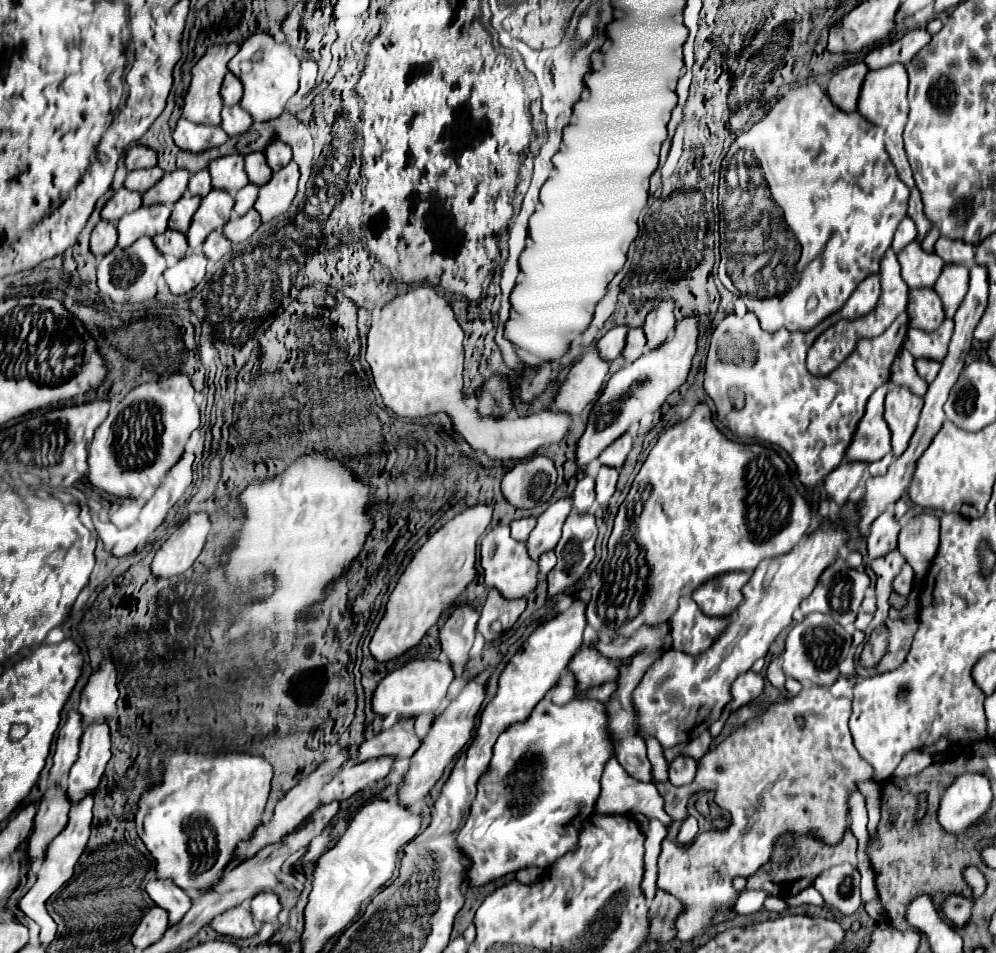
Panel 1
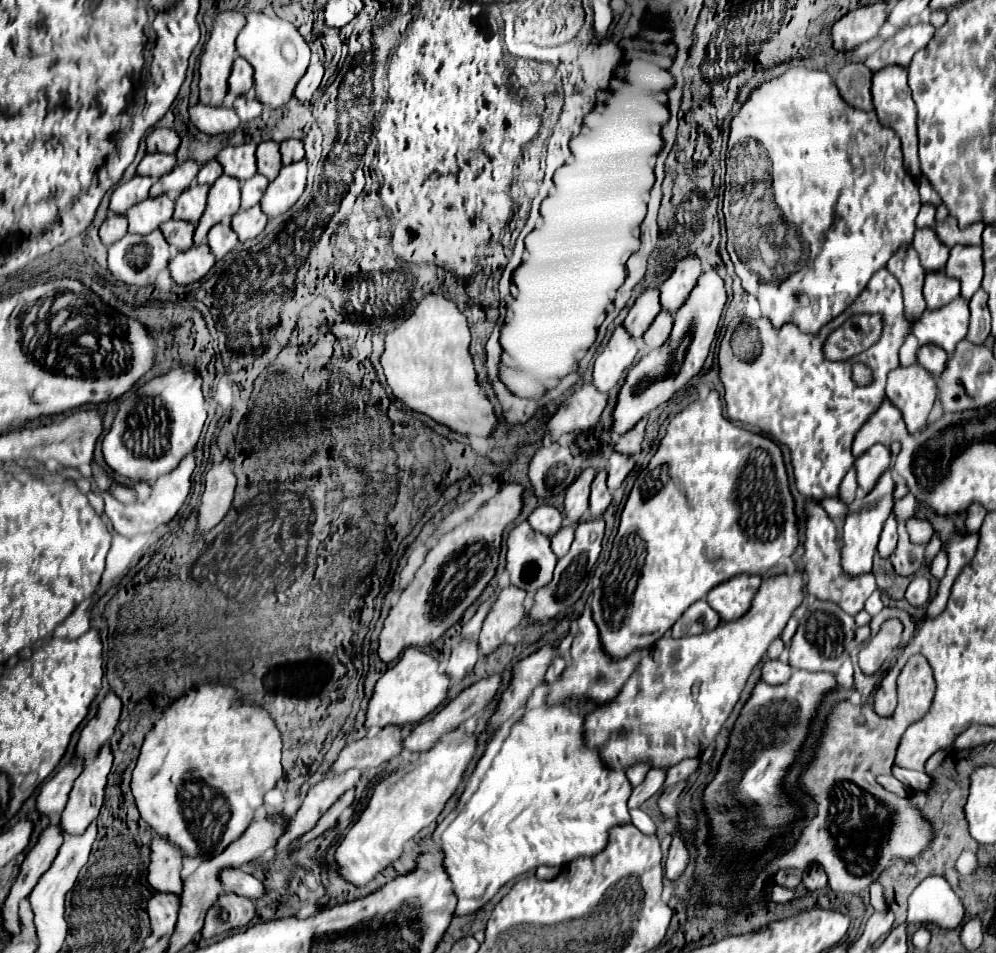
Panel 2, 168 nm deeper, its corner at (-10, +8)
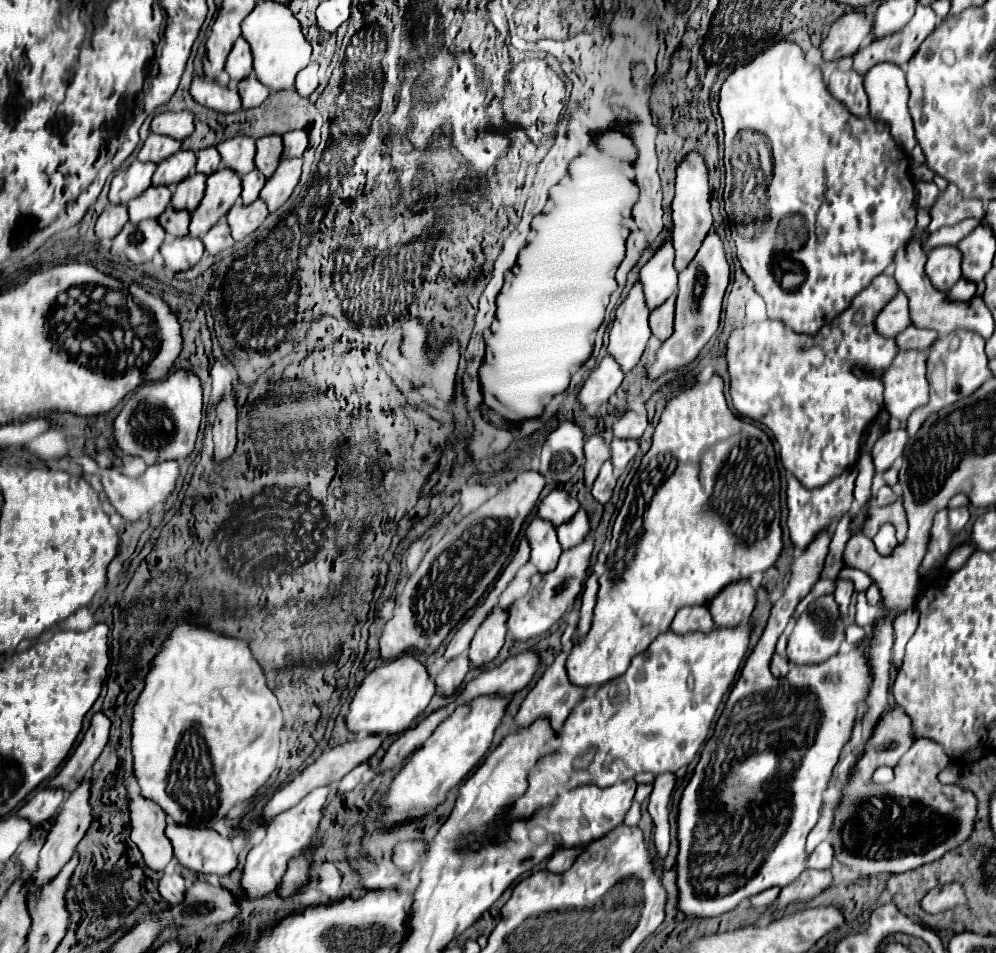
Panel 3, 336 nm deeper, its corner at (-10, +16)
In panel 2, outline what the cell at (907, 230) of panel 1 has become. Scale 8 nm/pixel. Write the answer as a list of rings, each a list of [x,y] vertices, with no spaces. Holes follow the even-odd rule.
[[[923,204],[921,212],[917,216],[917,228],[933,226],[933,222],[935,222],[935,206],[933,204]]]

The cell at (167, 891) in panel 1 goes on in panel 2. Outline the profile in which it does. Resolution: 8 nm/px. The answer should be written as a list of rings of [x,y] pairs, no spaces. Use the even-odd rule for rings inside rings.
[[[153,834],[149,856],[149,884],[159,892],[181,894],[181,850],[165,836]]]

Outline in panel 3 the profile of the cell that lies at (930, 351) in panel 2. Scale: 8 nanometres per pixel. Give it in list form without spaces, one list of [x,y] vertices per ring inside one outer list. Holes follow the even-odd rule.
[[[909,326],[903,334],[897,336],[897,344],[901,350],[929,350],[937,338],[939,334],[935,330],[929,330],[929,328],[921,330],[921,328]]]

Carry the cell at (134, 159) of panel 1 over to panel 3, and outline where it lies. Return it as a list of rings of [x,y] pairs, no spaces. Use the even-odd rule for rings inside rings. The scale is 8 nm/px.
[[[187,110],[157,114],[151,122],[151,132],[165,134],[183,142],[193,132],[193,116]]]

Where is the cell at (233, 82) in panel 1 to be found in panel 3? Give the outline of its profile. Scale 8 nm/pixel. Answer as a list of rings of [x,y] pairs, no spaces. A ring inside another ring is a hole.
[[[239,38],[227,58],[225,64],[225,72],[233,78],[233,80],[243,80],[253,72],[253,60],[251,60],[251,52],[249,52],[249,44]]]

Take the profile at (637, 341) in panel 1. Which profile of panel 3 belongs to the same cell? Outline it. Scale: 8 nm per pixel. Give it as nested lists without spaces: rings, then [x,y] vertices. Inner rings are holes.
[[[675,294],[665,302],[661,304],[659,308],[655,308],[651,314],[649,314],[649,326],[651,326],[651,332],[659,338],[659,340],[667,340],[673,332],[673,310],[675,310]]]

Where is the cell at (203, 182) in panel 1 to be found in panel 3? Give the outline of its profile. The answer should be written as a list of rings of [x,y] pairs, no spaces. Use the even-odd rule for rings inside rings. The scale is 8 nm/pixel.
[[[207,148],[197,154],[197,172],[213,174],[221,166],[221,156],[215,148]]]

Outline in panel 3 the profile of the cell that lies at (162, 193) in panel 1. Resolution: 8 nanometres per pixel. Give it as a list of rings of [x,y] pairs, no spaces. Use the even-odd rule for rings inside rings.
[[[175,152],[175,156],[169,156],[167,160],[163,160],[163,164],[157,166],[155,174],[153,174],[153,186],[173,186],[179,184],[181,180],[185,180],[191,170],[195,168],[195,154],[193,152]]]

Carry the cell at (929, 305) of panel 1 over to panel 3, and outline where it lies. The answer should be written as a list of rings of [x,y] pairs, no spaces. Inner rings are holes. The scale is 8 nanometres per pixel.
[[[955,246],[933,248],[927,256],[927,276],[937,290],[947,292],[961,278],[961,254]]]

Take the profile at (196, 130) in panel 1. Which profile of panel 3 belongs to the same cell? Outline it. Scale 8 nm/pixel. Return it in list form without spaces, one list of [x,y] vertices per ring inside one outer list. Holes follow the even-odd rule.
[[[195,76],[193,84],[191,84],[191,96],[193,96],[193,100],[197,104],[201,104],[201,106],[205,106],[209,110],[215,110],[215,112],[229,114],[229,112],[241,110],[239,94],[231,92],[229,88],[219,86],[217,82],[213,82],[209,78]]]

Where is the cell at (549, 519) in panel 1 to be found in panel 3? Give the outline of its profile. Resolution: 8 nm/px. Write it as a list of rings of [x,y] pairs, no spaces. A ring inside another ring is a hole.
[[[591,436],[587,442],[585,442],[585,474],[583,474],[583,480],[585,480],[585,486],[593,486],[597,474],[599,474],[599,468],[601,464],[611,456],[609,452],[609,444],[599,438],[599,436]]]

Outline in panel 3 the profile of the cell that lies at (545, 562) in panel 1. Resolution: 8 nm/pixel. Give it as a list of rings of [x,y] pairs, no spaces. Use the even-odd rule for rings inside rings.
[[[581,508],[569,522],[561,524],[557,528],[557,536],[559,536],[559,544],[563,550],[573,548],[575,544],[579,544],[583,540],[583,536],[589,532],[589,520],[585,510]]]

